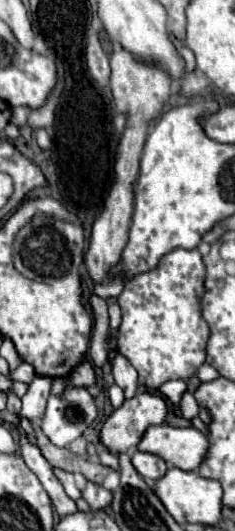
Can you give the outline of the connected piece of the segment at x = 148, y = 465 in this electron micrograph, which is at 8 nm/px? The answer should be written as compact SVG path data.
M135 451L131 459L133 459L133 465L135 465L137 473L145 479L155 479L157 481L167 473L167 463L157 455Z

